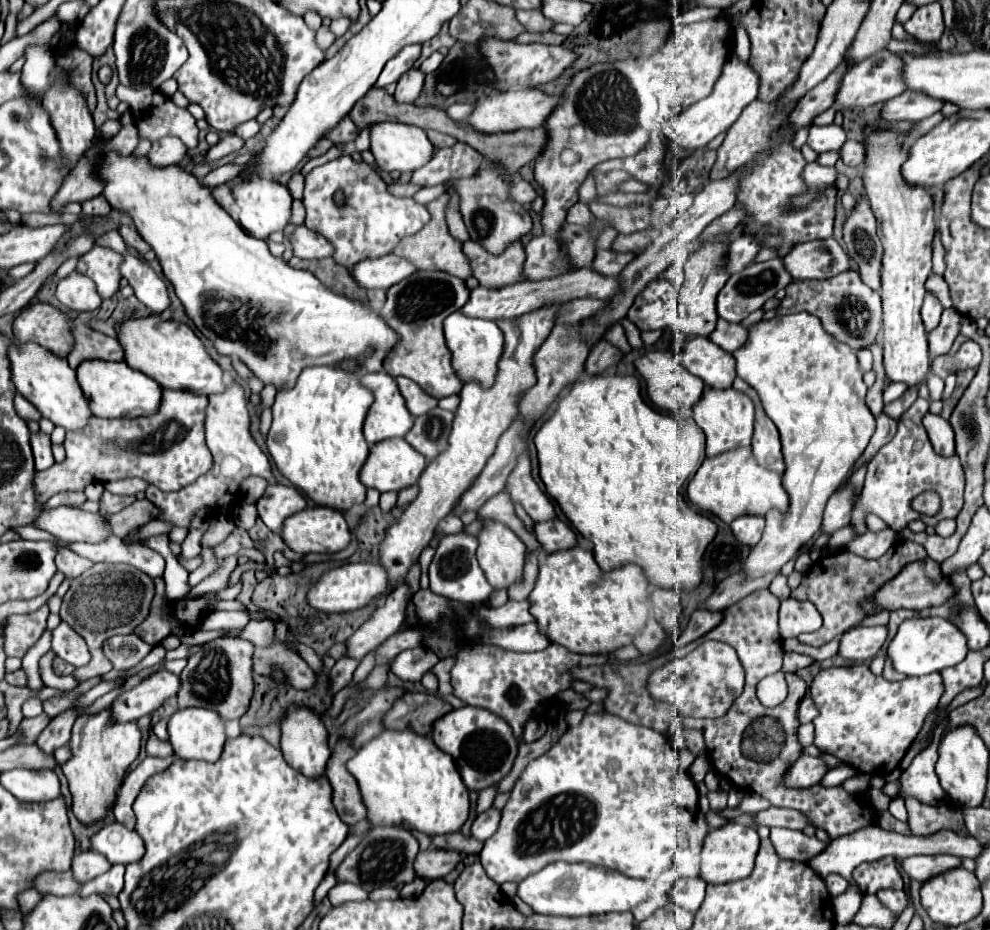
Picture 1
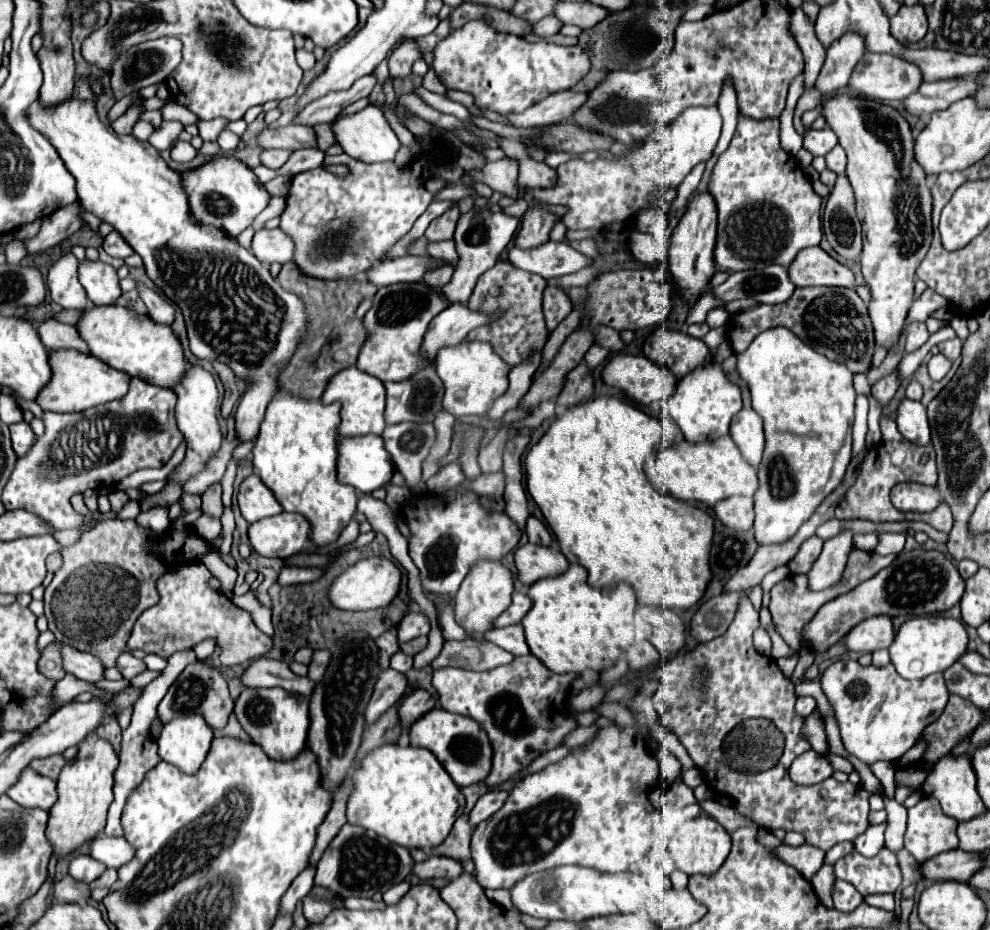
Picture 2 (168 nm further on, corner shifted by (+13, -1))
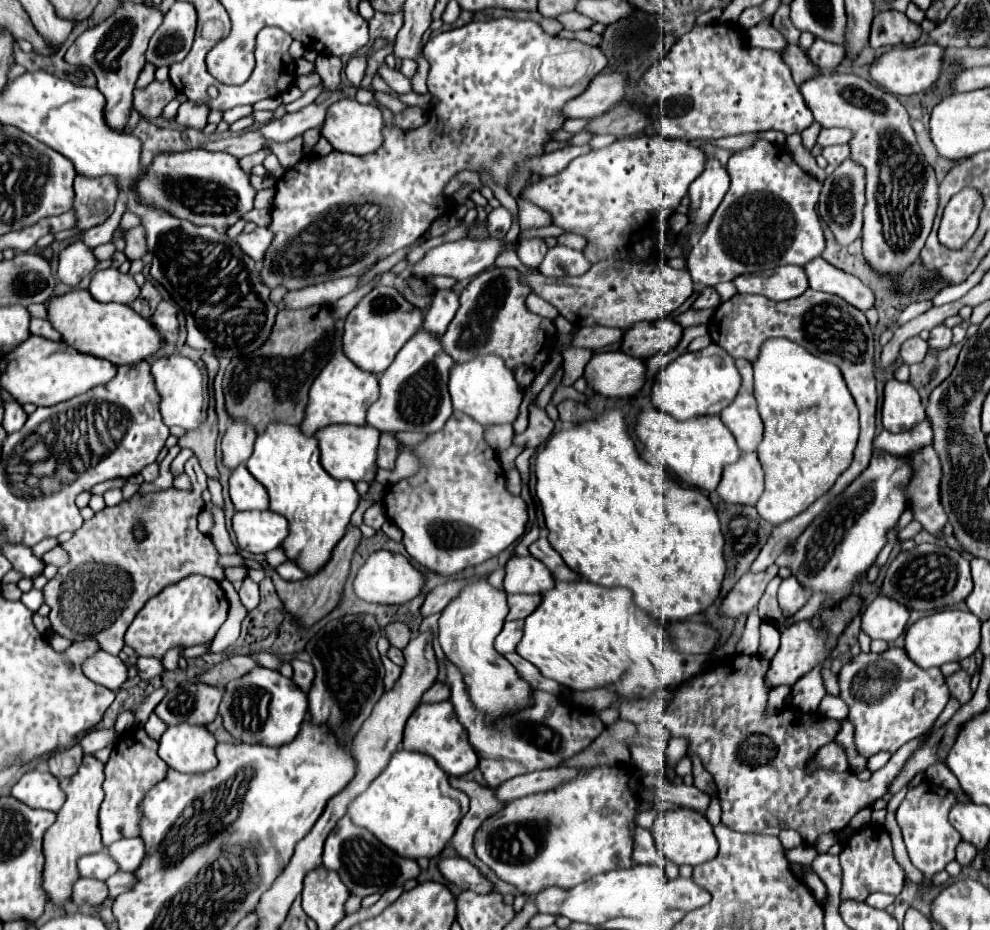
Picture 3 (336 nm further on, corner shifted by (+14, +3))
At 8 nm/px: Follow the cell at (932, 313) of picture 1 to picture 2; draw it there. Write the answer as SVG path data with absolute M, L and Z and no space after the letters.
M913 321L913 323L907 325L907 341L905 341L905 349L907 349L907 351L915 351L915 349L921 347L927 339L929 339L929 333L927 333L925 323Z

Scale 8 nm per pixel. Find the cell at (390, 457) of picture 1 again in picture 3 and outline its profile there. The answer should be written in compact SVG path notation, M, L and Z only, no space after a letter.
M330 425L326 429L320 429L320 433L314 433L320 447L320 461L322 467L334 477L334 479L348 479L348 481L374 481L376 477L376 449L378 449L378 437L380 431L372 429L370 425L354 427L354 425Z

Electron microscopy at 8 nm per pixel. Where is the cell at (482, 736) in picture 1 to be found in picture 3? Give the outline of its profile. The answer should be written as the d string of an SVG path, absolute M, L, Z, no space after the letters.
M450 701L418 705L406 723L402 747L406 751L416 751L432 757L440 769L444 769L448 775L454 775L454 777L462 777L464 773L470 773L472 769L478 767L478 755L472 751L468 743L468 733L460 725L454 705Z

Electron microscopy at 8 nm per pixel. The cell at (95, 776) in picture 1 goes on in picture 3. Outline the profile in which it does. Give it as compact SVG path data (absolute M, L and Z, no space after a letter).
M86 755L82 759L82 765L76 775L60 781L60 787L68 799L62 805L62 809L58 811L56 823L44 833L46 865L44 865L44 873L42 873L42 889L48 893L48 899L54 905L64 907L70 901L72 887L74 887L72 883L76 883L76 879L80 879L76 861L82 855L98 853L104 847L100 829L98 829L98 809L104 799L102 781L104 781L104 765L100 765L100 761L96 761L92 755Z

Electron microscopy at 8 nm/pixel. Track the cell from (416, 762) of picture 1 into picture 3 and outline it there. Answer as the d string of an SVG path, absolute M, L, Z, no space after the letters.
M400 749L392 755L388 767L370 783L370 787L358 795L348 815L354 825L360 825L376 835L394 853L408 859L432 859L438 857L452 841L460 819L468 813L468 797L448 783L448 775L432 761Z

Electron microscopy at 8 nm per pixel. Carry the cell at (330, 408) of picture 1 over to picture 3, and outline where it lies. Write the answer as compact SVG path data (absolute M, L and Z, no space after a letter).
M272 423L256 439L254 453L246 461L248 471L266 487L270 495L270 509L288 519L288 537L282 549L288 561L300 565L306 575L318 573L336 543L344 537L352 513L358 507L358 491L352 481L338 481L330 477L320 465L318 441L300 433L298 425Z

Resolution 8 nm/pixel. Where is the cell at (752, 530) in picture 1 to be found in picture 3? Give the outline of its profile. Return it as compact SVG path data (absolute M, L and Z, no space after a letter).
M742 453L736 463L722 469L718 495L726 503L754 505L764 489L764 471L756 453Z

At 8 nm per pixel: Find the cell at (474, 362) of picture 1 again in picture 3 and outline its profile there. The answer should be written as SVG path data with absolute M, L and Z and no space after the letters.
M476 357L464 365L454 365L450 373L450 397L456 411L464 411L480 425L504 425L518 419L522 393L514 379L514 373L504 365L500 357Z

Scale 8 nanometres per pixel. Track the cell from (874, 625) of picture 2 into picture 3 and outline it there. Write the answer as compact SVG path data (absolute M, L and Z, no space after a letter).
M880 595L868 605L866 613L862 615L862 631L872 639L892 643L904 633L908 619L910 609L906 605L888 595Z

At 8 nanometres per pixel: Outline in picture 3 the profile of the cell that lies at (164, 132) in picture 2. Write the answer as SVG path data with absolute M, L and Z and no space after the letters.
M186 101L186 103L180 105L176 121L186 125L186 127L204 129L208 113L210 113L210 107L208 107L206 101Z

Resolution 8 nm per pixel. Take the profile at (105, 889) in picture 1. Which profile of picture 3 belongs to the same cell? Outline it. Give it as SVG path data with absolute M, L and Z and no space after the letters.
M120 871L120 873L116 873L116 875L112 875L108 881L106 881L106 885L108 885L108 889L110 889L110 897L118 897L118 895L122 895L122 893L126 893L128 889L132 889L134 885L136 885L136 875L134 873L124 873L124 871Z

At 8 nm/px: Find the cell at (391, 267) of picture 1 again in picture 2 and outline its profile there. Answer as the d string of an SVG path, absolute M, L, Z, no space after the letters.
M413 255L385 259L385 261L379 261L375 267L367 269L365 277L375 287L385 287L393 283L415 283L415 281L421 281L425 269L429 269L427 265L429 259L431 257L423 259L423 257L413 257Z

